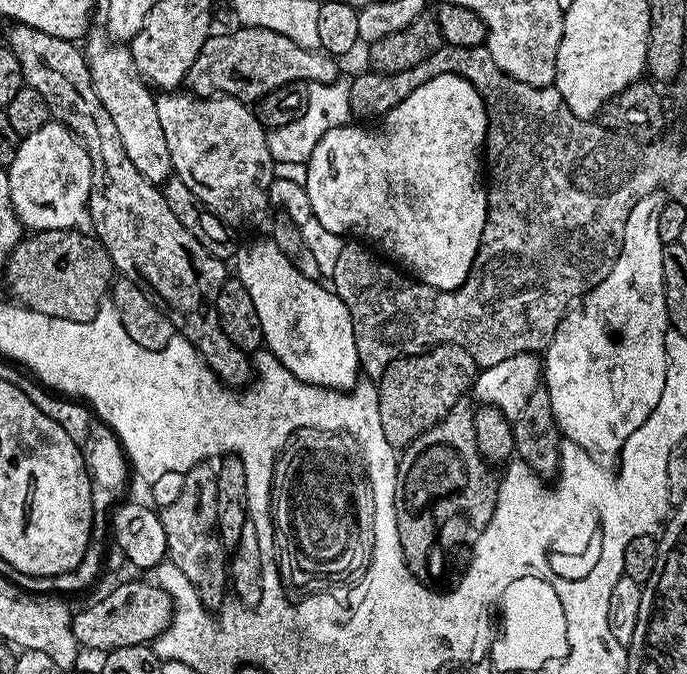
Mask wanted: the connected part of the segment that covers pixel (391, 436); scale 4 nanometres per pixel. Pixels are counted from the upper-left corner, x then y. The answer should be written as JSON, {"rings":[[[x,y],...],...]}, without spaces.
{"rings":[[[439,344],[436,348],[430,348],[426,352],[420,352],[417,356],[403,356],[390,366],[378,377],[378,414],[382,418],[382,434],[386,434],[386,442],[397,450],[403,450],[407,444],[414,442],[418,434],[430,430],[443,418],[450,409],[465,399],[466,393],[472,387],[472,381],[477,374],[477,366],[470,358],[466,350],[457,344]]]}

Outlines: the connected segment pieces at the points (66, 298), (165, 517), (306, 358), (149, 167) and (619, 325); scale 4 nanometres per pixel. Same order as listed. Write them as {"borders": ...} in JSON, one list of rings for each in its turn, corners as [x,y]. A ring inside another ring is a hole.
{"borders":[[[[67,228],[28,234],[21,239],[17,248],[9,251],[6,257],[8,284],[12,287],[13,294],[17,296],[15,299],[23,307],[38,314],[66,318],[70,322],[86,322],[96,317],[100,305],[105,303],[109,295],[114,279],[114,269],[108,251],[103,248],[99,239],[93,238],[87,231],[86,233],[80,231]]],[[[208,462],[193,466],[184,473],[184,492],[160,512],[160,521],[166,533],[169,563],[178,567],[189,579],[201,604],[211,612],[219,611],[223,607],[226,600],[224,596],[228,594],[228,560],[216,534],[216,471]]],[[[271,238],[252,240],[241,247],[234,257],[235,279],[246,286],[250,299],[254,302],[254,310],[258,310],[258,322],[262,322],[262,334],[267,351],[282,362],[294,378],[303,384],[313,384],[315,388],[329,390],[346,390],[355,385],[362,369],[358,358],[358,346],[354,342],[354,322],[350,318],[350,310],[346,310],[346,302],[338,298],[331,287],[325,286],[320,280],[306,278],[285,258]]],[[[89,31],[86,36],[88,45],[82,48],[94,90],[110,118],[114,118],[114,126],[118,126],[118,135],[122,137],[122,146],[126,146],[130,162],[134,162],[135,168],[151,184],[163,185],[165,180],[173,179],[174,173],[170,146],[166,146],[166,134],[162,134],[162,122],[158,122],[160,104],[152,97],[153,89],[136,73],[131,47],[113,42],[103,31],[100,32]]],[[[663,191],[651,192],[634,202],[634,210],[626,218],[624,244],[610,274],[588,290],[579,306],[560,319],[558,330],[542,356],[542,387],[550,394],[550,410],[561,437],[596,458],[615,457],[623,450],[630,434],[648,423],[666,386],[668,355],[664,335],[670,325],[662,278],[664,243],[658,238],[658,214],[662,214],[665,203]]]]}

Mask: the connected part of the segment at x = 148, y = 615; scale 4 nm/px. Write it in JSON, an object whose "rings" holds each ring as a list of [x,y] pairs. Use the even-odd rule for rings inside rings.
{"rings":[[[128,580],[105,600],[96,600],[89,608],[77,611],[72,618],[72,633],[81,649],[93,648],[107,654],[122,646],[151,645],[172,623],[172,599],[154,583]]]}

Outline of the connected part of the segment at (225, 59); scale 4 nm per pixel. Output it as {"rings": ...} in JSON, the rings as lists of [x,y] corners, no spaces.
{"rings":[[[243,26],[237,29],[237,32],[224,32],[221,36],[209,35],[202,50],[198,50],[198,58],[194,58],[186,77],[187,87],[192,87],[197,97],[223,94],[255,102],[270,94],[270,90],[278,90],[278,86],[297,82],[330,83],[338,76],[337,57],[323,50],[298,46],[298,42],[290,42],[290,38],[274,30]]]}

